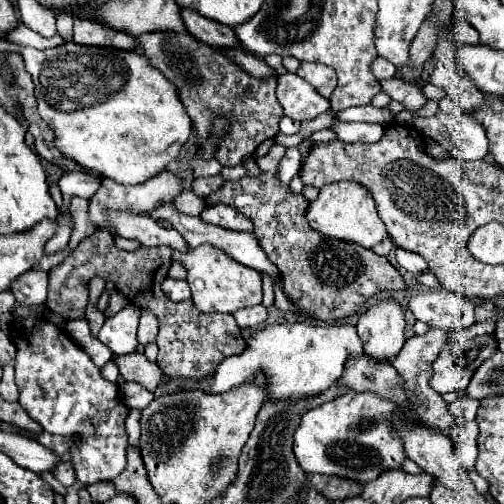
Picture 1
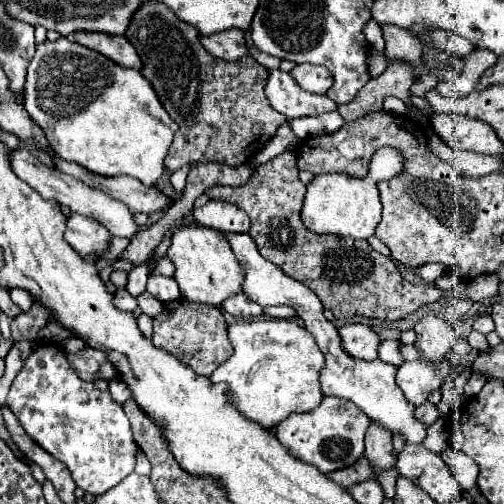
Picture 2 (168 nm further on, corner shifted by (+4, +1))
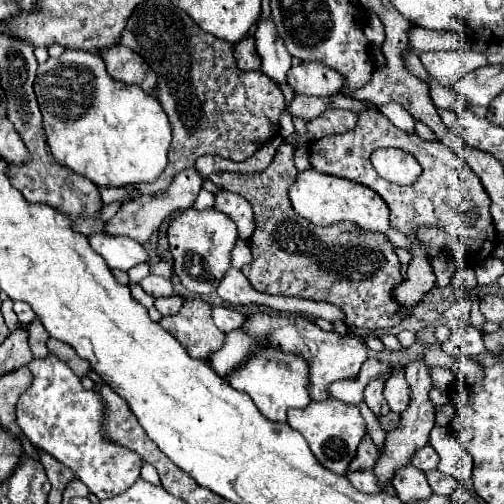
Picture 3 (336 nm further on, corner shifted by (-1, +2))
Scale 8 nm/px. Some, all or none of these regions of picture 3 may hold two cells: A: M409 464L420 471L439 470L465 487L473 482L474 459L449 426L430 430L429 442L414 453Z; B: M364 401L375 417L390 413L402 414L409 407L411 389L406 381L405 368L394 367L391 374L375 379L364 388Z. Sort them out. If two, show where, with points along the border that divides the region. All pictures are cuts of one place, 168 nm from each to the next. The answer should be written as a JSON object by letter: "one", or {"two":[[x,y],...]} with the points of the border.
{"A":{"two":[[429,441],[429,444],[438,455],[437,469]]},"B":{"two":[[391,374],[382,387],[382,395],[390,409]]}}

